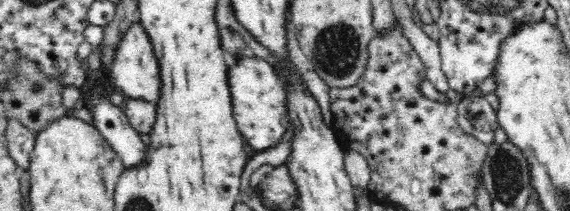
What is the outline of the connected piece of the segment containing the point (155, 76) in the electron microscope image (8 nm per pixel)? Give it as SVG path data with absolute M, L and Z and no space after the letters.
M135 23L123 37L123 43L117 49L117 57L113 67L106 72L113 87L117 87L134 101L145 101L156 107L161 103L161 89L163 89L161 76L161 64L155 54L148 34L139 23Z

